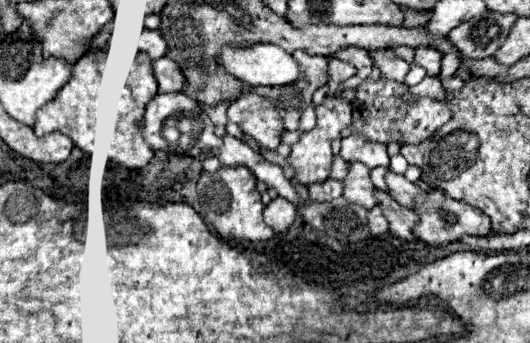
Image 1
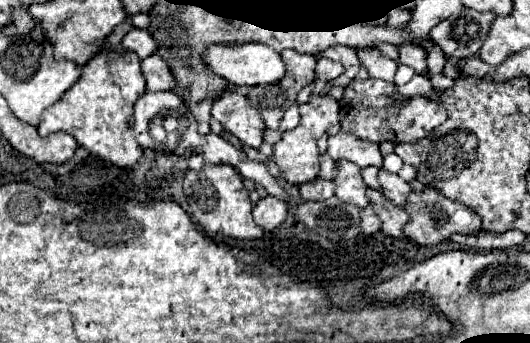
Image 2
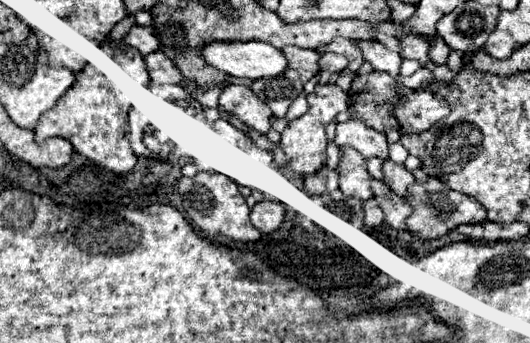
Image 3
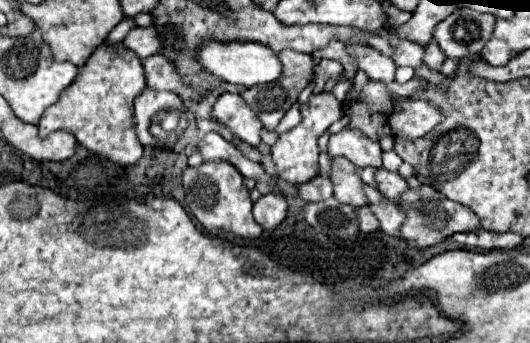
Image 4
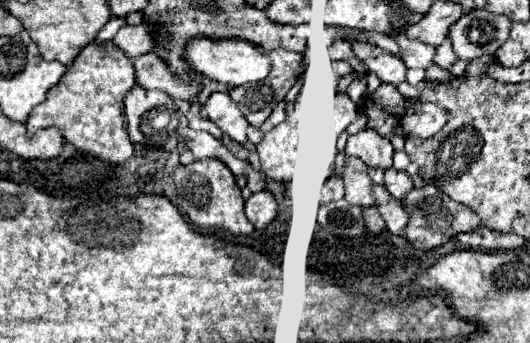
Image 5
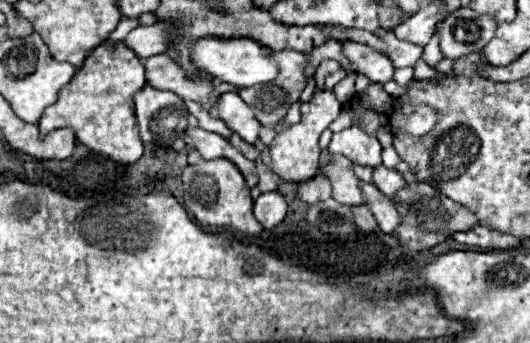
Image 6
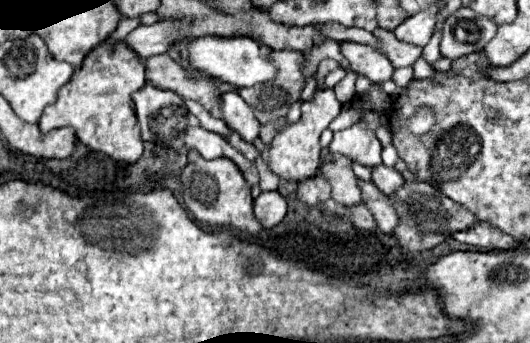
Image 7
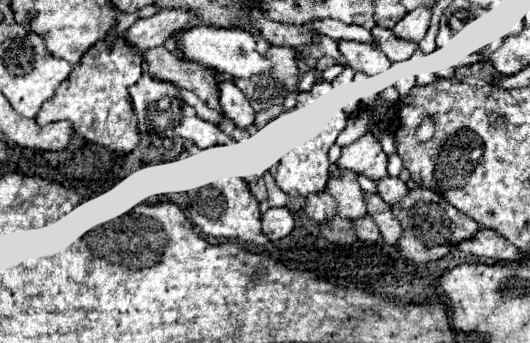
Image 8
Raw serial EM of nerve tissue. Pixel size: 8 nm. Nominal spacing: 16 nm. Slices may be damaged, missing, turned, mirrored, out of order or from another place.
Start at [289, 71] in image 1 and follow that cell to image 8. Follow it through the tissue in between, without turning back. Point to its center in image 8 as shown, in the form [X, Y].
[233, 52]

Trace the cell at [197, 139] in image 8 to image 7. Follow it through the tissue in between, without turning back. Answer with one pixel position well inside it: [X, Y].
[209, 144]

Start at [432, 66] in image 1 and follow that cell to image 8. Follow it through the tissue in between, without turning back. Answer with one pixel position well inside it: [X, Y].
[398, 51]

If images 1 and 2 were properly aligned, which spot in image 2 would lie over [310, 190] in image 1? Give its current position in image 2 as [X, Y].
[300, 189]

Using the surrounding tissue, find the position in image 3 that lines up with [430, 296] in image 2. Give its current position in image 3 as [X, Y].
[426, 302]

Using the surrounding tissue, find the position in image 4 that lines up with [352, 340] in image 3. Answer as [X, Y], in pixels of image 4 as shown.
[357, 332]

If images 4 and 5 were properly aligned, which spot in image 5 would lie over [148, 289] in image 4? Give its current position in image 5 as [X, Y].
[137, 288]

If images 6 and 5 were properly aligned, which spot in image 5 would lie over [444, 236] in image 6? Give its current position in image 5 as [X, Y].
[448, 236]

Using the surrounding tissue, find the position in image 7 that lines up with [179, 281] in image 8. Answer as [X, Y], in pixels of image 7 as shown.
[175, 272]

